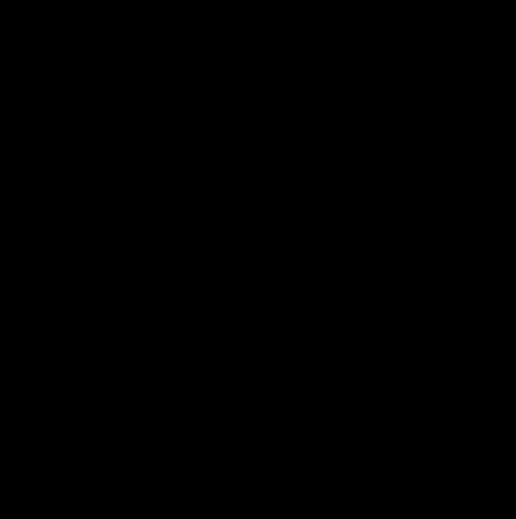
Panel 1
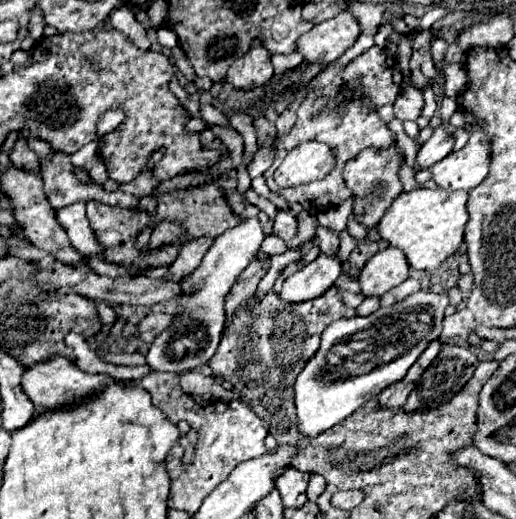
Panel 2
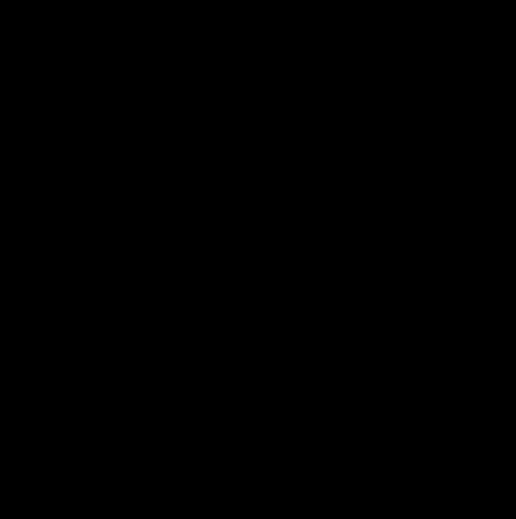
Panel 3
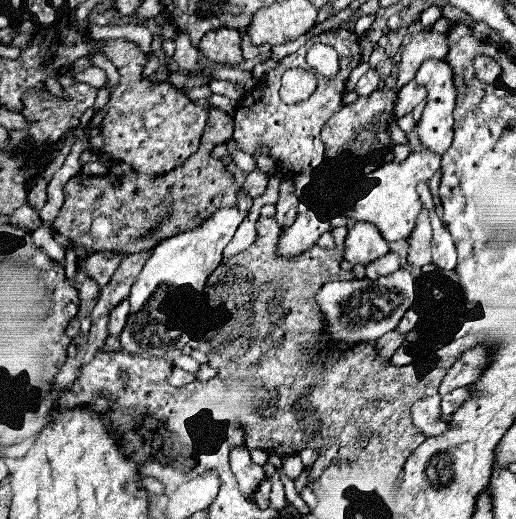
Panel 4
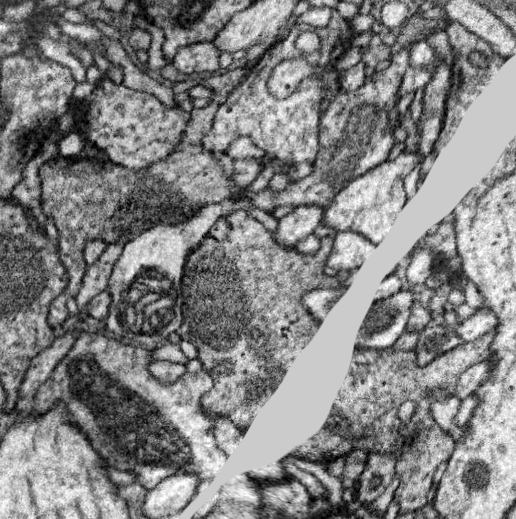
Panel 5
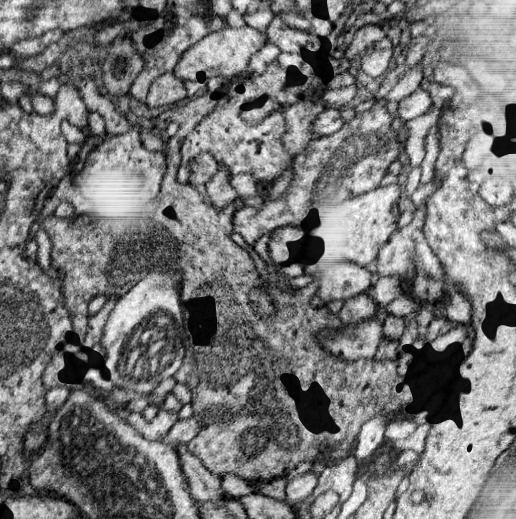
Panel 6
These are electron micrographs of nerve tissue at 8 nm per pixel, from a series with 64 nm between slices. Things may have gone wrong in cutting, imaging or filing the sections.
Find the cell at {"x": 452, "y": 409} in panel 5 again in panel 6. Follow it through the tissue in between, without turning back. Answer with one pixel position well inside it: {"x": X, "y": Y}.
{"x": 403, "y": 429}

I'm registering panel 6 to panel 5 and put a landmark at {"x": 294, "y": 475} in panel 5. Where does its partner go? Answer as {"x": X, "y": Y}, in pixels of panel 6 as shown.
{"x": 243, "y": 502}

